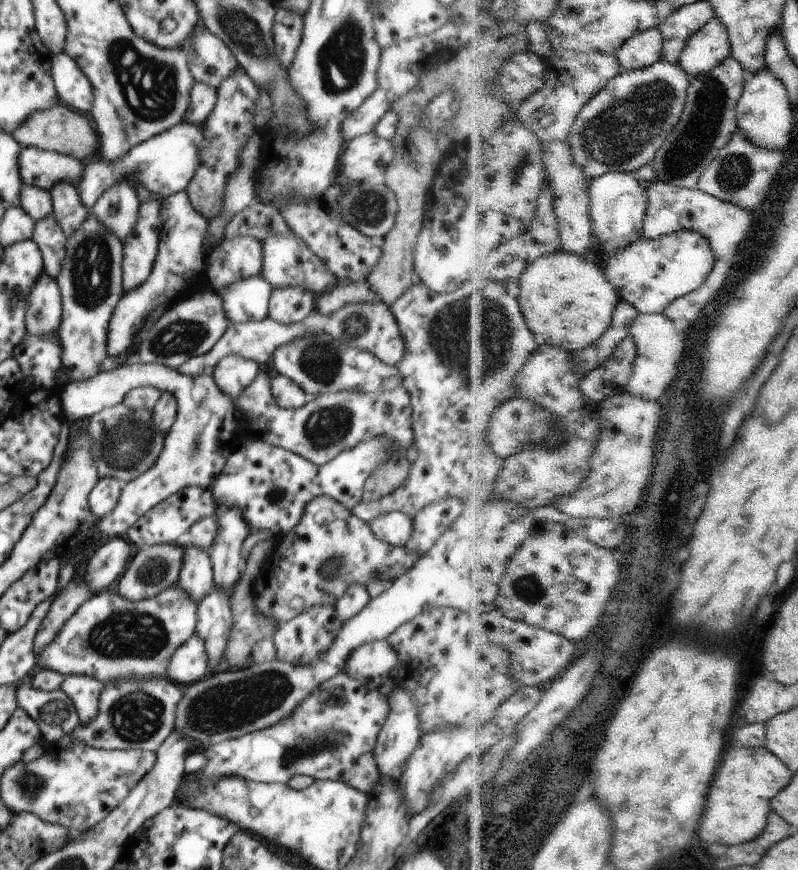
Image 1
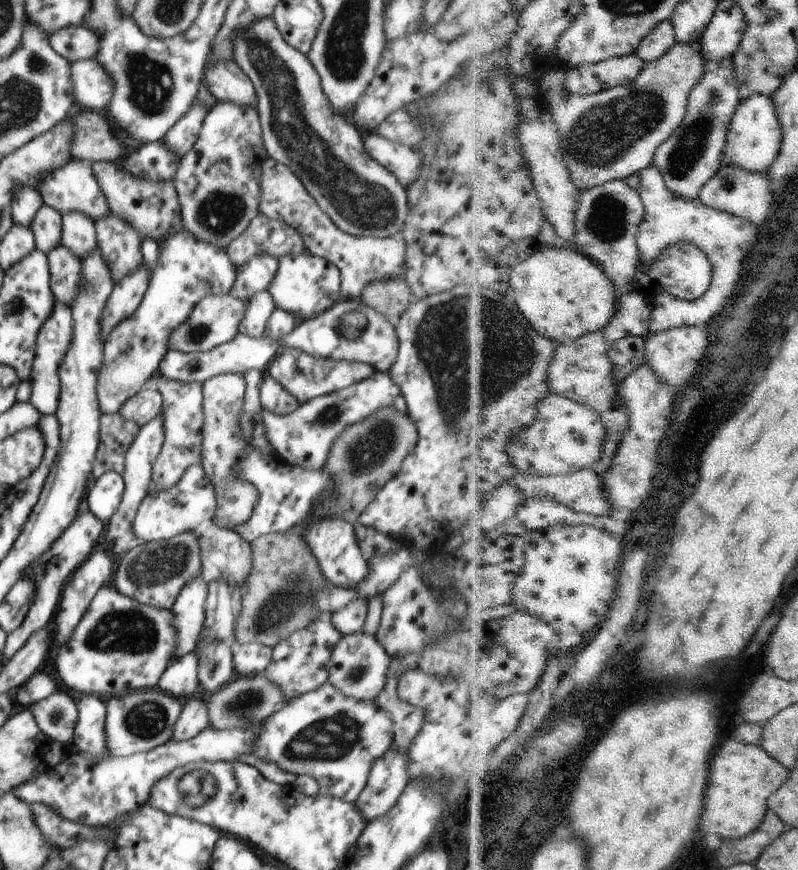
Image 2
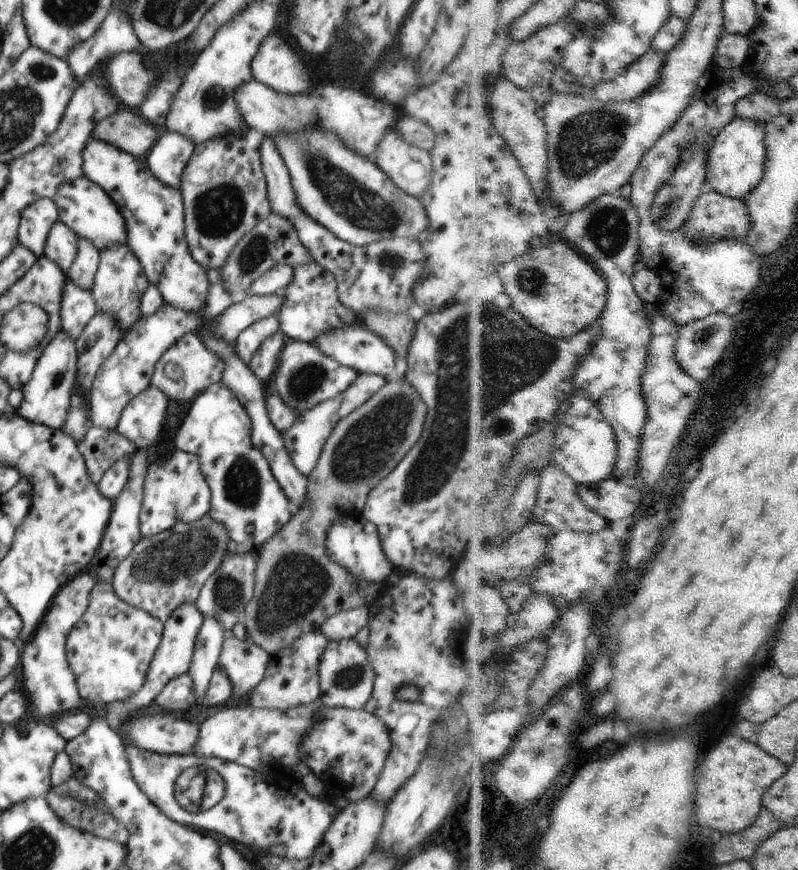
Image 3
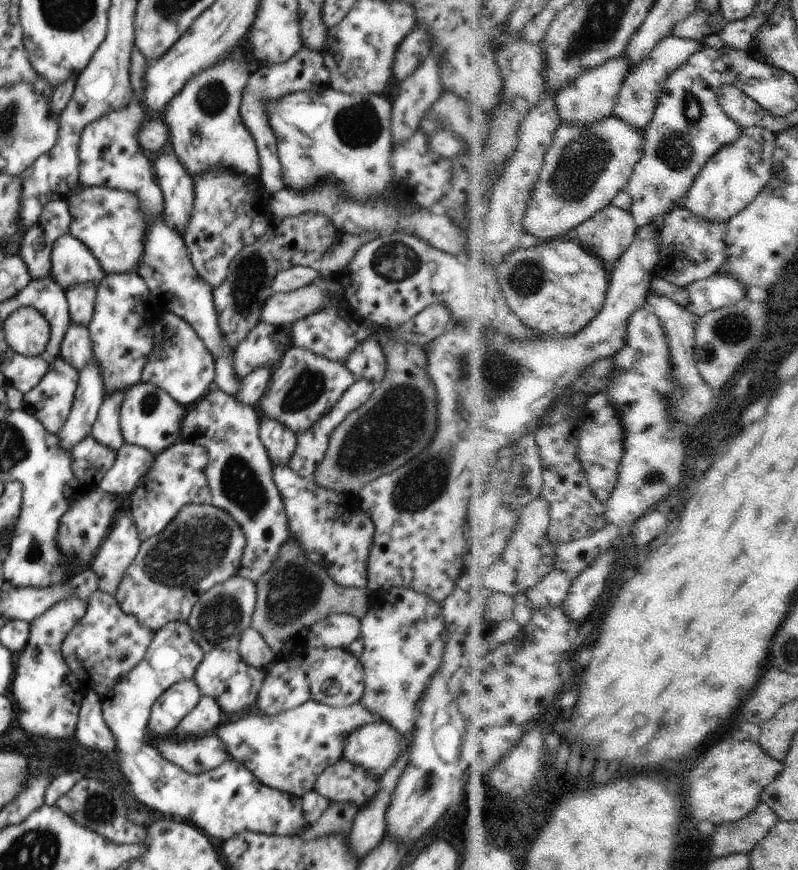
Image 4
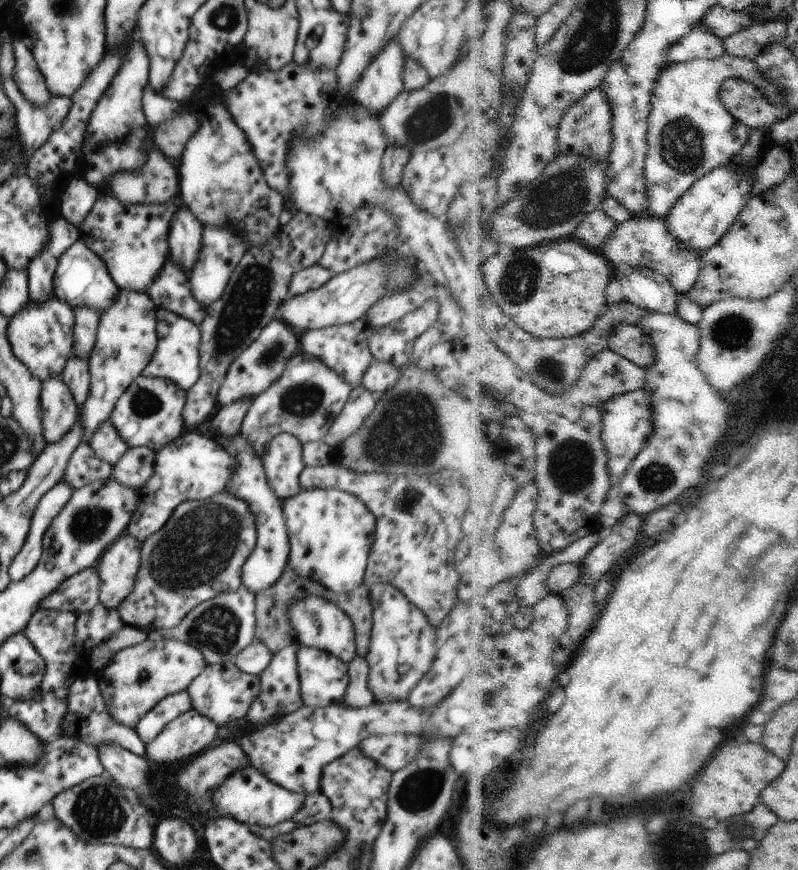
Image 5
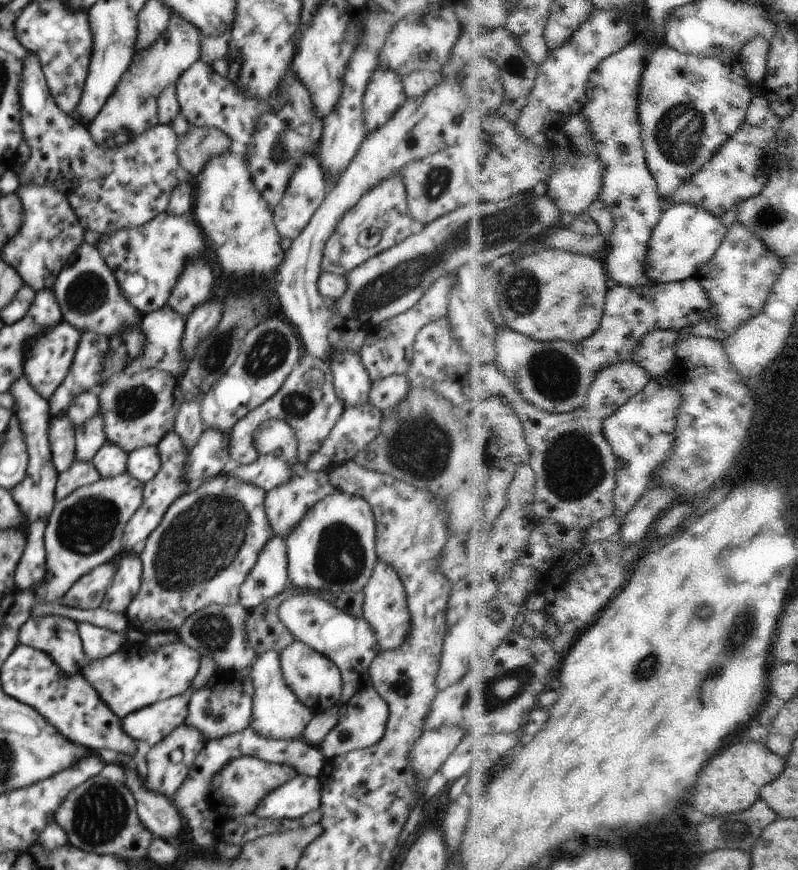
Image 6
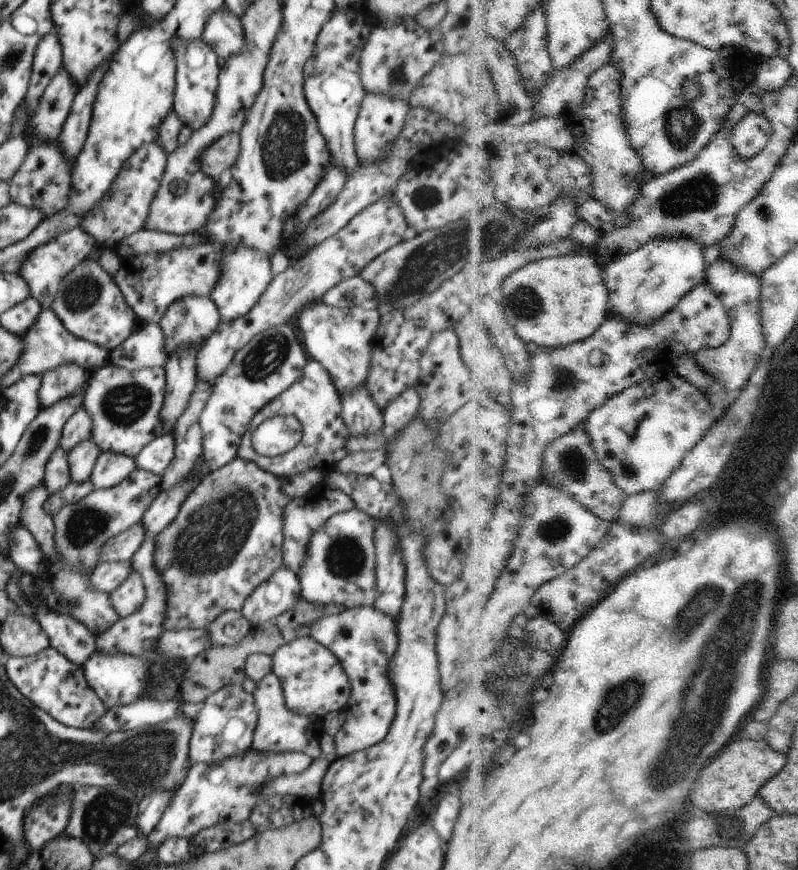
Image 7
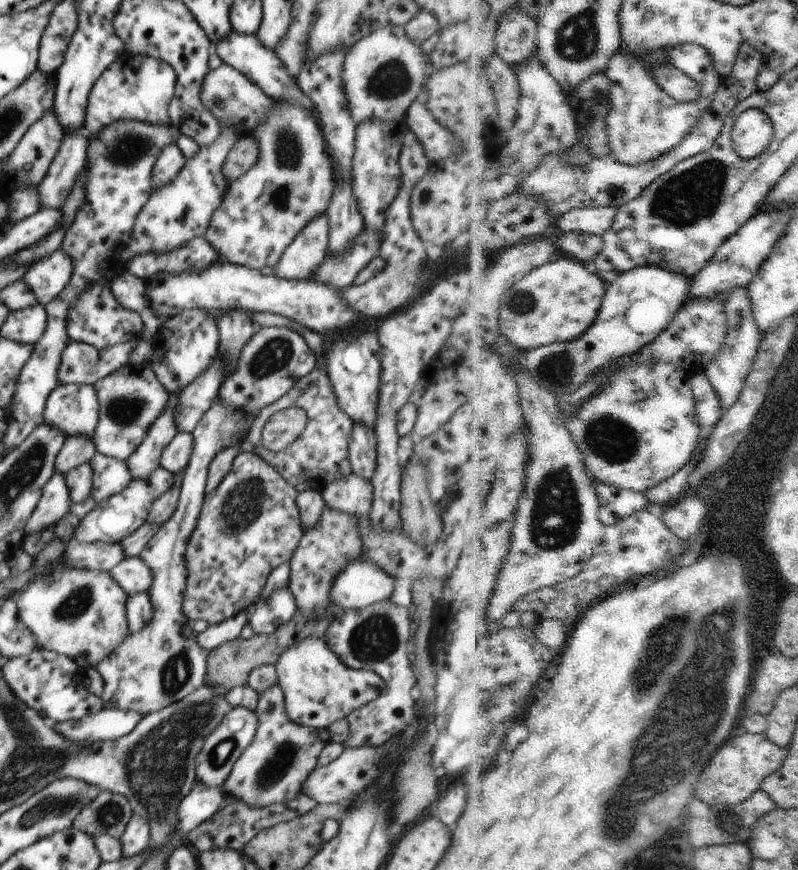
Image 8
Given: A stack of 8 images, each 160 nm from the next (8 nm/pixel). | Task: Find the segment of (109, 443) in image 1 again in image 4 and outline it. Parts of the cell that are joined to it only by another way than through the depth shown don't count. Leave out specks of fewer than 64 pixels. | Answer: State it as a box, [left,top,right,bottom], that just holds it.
[72,436,116,489]

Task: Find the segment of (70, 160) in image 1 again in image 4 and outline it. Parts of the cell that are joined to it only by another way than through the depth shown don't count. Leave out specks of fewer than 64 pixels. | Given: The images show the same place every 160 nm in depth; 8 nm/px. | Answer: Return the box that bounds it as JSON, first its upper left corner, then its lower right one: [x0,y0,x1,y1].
[67,185,146,273]

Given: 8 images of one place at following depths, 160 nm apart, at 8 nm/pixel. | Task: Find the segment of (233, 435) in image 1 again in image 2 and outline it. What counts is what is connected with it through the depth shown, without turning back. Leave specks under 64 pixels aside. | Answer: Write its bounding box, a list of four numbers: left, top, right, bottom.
[150,371,203,489]

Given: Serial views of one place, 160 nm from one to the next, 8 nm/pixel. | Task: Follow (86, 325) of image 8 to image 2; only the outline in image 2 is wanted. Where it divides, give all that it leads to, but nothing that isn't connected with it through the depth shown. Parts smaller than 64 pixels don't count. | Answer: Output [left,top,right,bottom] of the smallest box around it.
[30,204,62,255]

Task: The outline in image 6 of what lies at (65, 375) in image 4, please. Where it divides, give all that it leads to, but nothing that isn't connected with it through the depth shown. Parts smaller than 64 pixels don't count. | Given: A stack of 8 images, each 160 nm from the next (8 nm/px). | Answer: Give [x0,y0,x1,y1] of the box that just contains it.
[48,414,75,474]

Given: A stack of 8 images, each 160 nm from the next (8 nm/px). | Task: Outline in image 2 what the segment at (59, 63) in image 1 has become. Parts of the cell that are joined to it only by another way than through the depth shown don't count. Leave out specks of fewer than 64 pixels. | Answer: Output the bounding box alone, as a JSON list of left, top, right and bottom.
[71,58,113,112]

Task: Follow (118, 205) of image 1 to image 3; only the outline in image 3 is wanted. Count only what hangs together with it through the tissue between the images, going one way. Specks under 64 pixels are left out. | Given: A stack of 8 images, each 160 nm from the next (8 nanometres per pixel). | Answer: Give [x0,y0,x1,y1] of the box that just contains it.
[91,244,149,336]

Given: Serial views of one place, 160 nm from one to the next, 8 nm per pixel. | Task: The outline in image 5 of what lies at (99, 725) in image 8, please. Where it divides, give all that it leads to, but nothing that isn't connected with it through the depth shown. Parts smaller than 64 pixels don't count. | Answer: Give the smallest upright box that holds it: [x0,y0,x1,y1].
[134,690,191,745]

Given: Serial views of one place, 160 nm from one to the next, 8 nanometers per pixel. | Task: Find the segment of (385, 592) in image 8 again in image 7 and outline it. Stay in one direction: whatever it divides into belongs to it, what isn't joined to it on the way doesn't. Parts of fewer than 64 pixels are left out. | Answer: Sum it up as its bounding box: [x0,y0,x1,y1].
[297,506,379,609]

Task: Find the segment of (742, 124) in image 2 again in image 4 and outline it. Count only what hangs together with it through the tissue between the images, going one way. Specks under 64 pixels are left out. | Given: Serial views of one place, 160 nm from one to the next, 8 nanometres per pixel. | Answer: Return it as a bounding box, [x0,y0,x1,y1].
[684,127,777,223]

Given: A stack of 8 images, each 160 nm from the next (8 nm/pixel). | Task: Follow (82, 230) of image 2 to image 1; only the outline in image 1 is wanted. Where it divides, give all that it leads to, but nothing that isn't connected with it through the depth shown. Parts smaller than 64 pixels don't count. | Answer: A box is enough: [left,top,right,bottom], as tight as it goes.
[50,180,88,237]

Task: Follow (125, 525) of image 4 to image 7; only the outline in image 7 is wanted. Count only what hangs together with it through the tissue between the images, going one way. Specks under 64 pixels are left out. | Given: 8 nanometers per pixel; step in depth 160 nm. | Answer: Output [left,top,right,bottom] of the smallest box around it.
[110,570,146,618]

